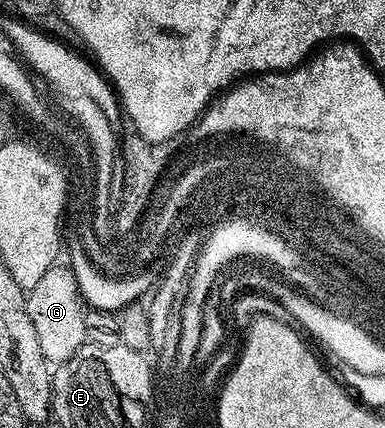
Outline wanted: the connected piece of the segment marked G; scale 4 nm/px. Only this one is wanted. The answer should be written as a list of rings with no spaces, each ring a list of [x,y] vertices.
[[[56,264],[48,268],[48,272],[44,272],[44,276],[28,291],[26,303],[28,316],[32,316],[36,336],[40,339],[40,352],[44,352],[47,363],[67,362],[81,346],[87,345],[87,307],[69,265]]]

